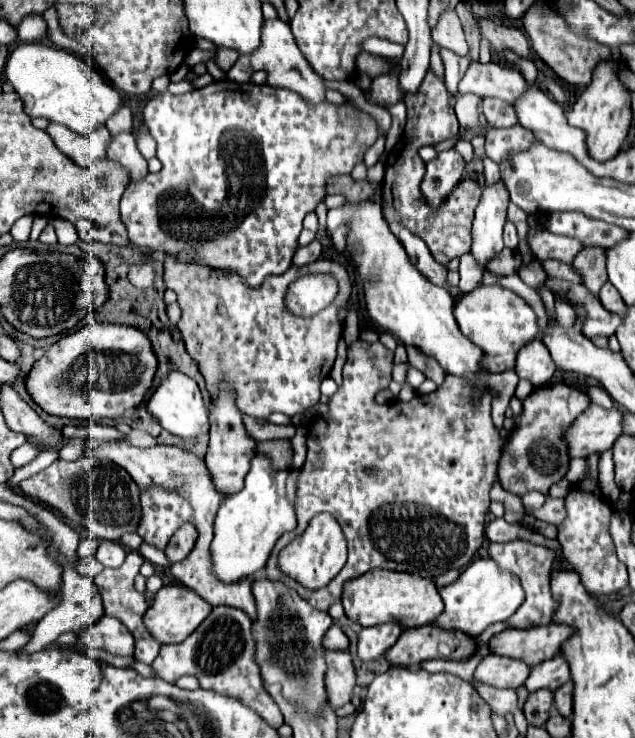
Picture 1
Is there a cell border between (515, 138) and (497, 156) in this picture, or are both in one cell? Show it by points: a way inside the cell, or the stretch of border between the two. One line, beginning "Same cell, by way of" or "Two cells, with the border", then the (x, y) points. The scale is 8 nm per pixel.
Same cell, by way of (505, 146)

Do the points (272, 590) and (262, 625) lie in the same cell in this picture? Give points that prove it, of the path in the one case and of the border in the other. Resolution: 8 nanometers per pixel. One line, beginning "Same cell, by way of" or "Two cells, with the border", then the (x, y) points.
Same cell, by way of (276, 612)

